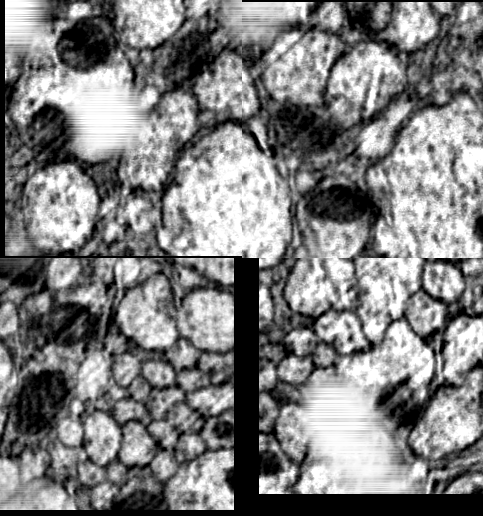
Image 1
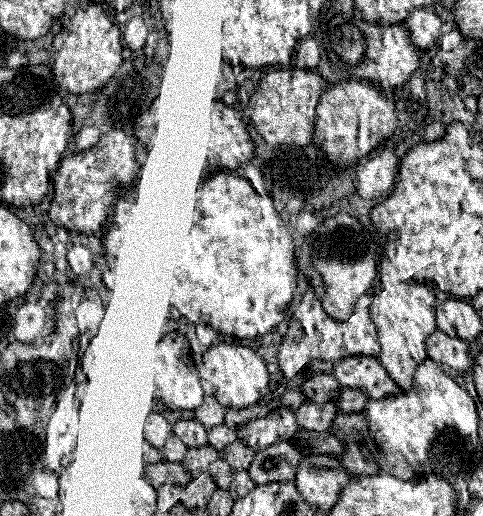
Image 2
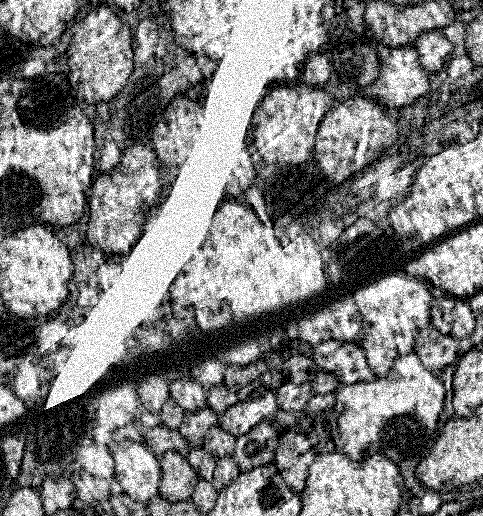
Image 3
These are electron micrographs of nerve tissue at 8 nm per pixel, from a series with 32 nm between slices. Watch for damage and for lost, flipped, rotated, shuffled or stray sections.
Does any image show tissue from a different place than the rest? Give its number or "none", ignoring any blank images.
none

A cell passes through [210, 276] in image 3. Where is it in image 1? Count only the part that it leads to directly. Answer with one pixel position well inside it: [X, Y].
[230, 213]

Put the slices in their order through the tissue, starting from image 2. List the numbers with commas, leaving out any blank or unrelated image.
2, 3, 1

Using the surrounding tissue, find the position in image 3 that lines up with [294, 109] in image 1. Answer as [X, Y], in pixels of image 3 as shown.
[286, 171]

